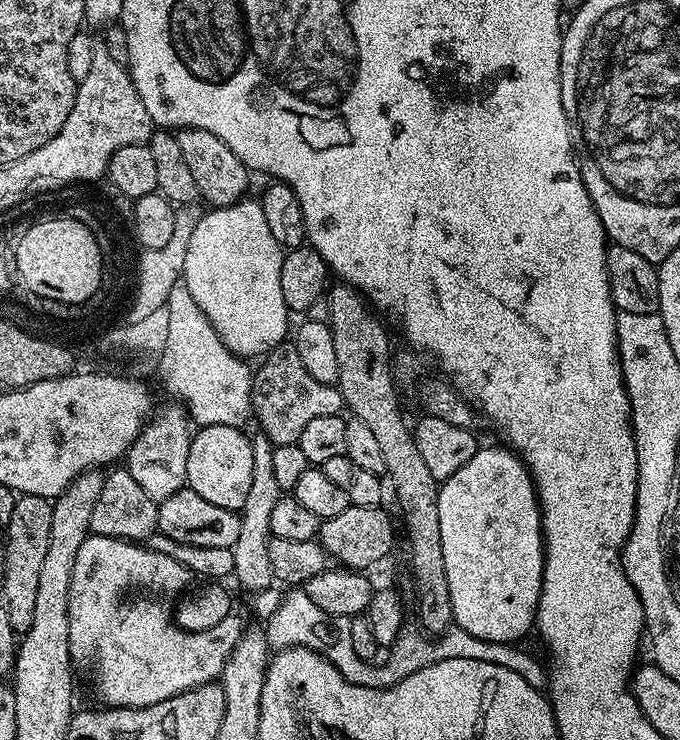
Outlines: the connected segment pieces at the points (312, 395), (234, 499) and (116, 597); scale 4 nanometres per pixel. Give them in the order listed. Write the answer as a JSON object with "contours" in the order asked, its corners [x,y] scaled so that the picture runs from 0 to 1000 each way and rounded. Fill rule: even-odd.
{"contours":[[[[419,462],[406,466],[381,488],[381,492],[382,499],[378,496],[372,507],[371,555],[375,572],[382,572],[381,582],[394,589],[401,601],[434,600],[440,596],[444,580],[459,566],[475,565],[479,559],[497,562],[507,555],[509,547],[499,523],[493,519],[475,519],[468,516],[468,511],[460,511],[450,500],[450,495],[444,495],[444,484],[438,484],[434,464]]],[[[303,574],[284,588],[279,619],[274,619],[274,654],[303,678],[351,693],[368,664],[374,608],[366,585],[344,576]]],[[[129,723],[126,732],[121,732],[121,739],[115,742],[115,754],[109,757],[109,777],[106,777],[106,791],[103,792],[103,814],[100,815],[100,832],[103,835],[103,884],[107,893],[113,899],[118,897],[124,903],[135,901],[135,914],[141,918],[141,930],[147,934],[147,941],[153,945],[151,950],[160,957],[213,957],[215,954],[226,954],[232,949],[241,949],[244,943],[256,943],[269,935],[278,935],[287,930],[294,930],[300,924],[309,924],[325,918],[334,892],[340,889],[341,881],[350,873],[354,859],[362,853],[362,843],[351,838],[347,830],[338,831],[326,841],[321,841],[321,846],[309,846],[309,851],[297,851],[296,854],[276,854],[271,849],[263,849],[256,842],[254,828],[247,827],[247,822],[235,811],[200,811],[193,816],[188,812],[188,793],[206,793],[212,800],[225,800],[229,805],[247,805],[251,800],[265,800],[276,788],[284,788],[285,780],[276,772],[274,765],[268,765],[268,759],[256,759],[256,754],[250,754],[247,749],[232,749],[232,743],[226,743],[221,738],[213,738],[206,732],[193,730],[175,730],[166,724],[137,724]]]]}

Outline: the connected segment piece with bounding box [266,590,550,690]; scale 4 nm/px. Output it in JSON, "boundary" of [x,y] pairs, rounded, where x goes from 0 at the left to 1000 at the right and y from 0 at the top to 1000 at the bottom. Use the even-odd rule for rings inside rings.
{"boundary":[[[429,797],[416,807],[403,832],[391,841],[391,855],[396,877],[416,878],[419,876],[453,876],[476,886],[496,903],[515,922],[540,930],[572,930],[587,924],[591,916],[632,900],[640,892],[660,892],[662,889],[697,889],[709,895],[726,895],[726,900],[744,900],[744,905],[756,905],[762,916],[774,916],[779,927],[796,932],[804,931],[809,924],[809,908],[800,903],[776,881],[769,881],[759,870],[728,870],[697,862],[697,857],[685,857],[685,851],[669,846],[659,850],[640,864],[631,862],[622,853],[596,851],[590,854],[578,870],[576,881],[566,897],[560,895],[543,895],[521,884],[521,873],[515,868],[515,851],[504,836],[479,830],[479,824],[456,814],[451,799]],[[425,800],[429,800],[425,803]],[[629,864],[629,865],[628,865]]]}

